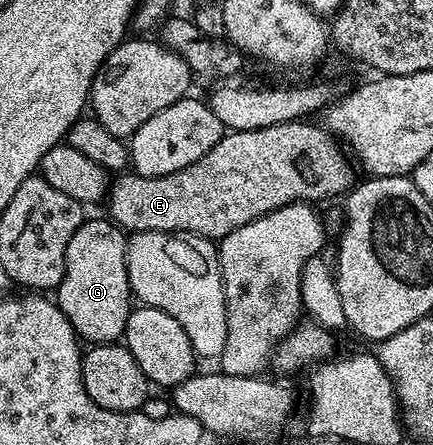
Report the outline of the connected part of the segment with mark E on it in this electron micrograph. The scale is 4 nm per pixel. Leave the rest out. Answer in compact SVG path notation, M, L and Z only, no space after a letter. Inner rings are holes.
M286 122L250 131L230 130L210 151L203 153L195 165L187 165L187 169L179 169L163 177L148 179L136 173L118 174L109 184L108 218L126 233L176 231L220 241L227 237L227 233L290 203L308 204L313 199L344 196L355 183L354 164L348 154L345 156L337 148L338 140L324 126L315 127L309 122Z

